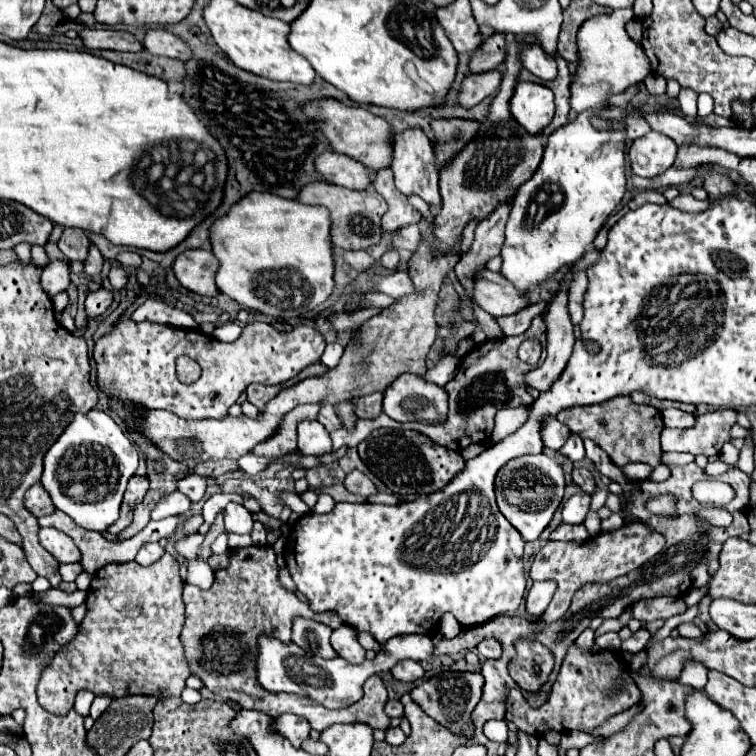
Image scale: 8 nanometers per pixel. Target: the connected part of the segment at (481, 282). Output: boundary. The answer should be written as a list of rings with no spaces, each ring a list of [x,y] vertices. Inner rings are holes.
[[[488,269],[478,275],[476,301],[492,317],[514,315],[530,305],[526,291],[518,291],[510,281],[500,277],[500,273],[492,273]]]

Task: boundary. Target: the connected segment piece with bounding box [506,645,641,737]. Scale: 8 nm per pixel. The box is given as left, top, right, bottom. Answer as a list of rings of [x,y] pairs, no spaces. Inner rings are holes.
[[[570,645],[568,655],[562,663],[558,681],[552,687],[550,699],[540,707],[532,709],[520,691],[510,691],[506,699],[506,719],[512,721],[520,731],[528,731],[532,735],[544,735],[546,731],[584,731],[590,733],[594,727],[602,725],[608,717],[622,713],[639,703],[641,693],[630,676],[628,665],[618,653],[606,651],[598,645],[582,649],[578,645]],[[616,679],[622,679],[626,685],[623,691],[610,689],[615,686]]]

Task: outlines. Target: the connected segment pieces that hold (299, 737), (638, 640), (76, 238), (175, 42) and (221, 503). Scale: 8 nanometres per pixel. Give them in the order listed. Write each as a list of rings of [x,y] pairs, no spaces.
[[[284,713],[280,717],[276,717],[272,721],[272,729],[282,735],[284,739],[288,739],[294,747],[300,747],[304,739],[308,739],[310,735],[310,723],[304,717],[292,715],[292,713]]]
[[[644,627],[644,629],[640,629],[638,633],[634,633],[630,639],[622,641],[622,651],[626,651],[626,653],[638,653],[640,649],[646,647],[648,639],[650,639],[650,633],[648,633],[648,629]]]
[[[64,229],[60,241],[58,241],[58,249],[70,259],[78,259],[78,261],[84,261],[86,255],[88,255],[88,243],[90,239],[86,237],[86,233],[82,229]]]
[[[166,29],[148,31],[142,43],[144,43],[146,51],[152,55],[162,55],[162,57],[180,59],[180,61],[192,59],[192,49],[180,37],[176,37],[174,33],[166,31]]]
[[[216,493],[216,495],[212,495],[212,497],[204,503],[204,521],[206,521],[206,523],[214,523],[216,515],[218,515],[230,501],[242,505],[242,495],[238,495],[238,493]]]

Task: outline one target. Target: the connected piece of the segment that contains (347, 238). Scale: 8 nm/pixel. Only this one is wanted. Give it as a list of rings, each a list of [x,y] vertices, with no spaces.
[[[310,183],[310,187],[304,187],[304,191],[300,191],[298,201],[306,205],[324,205],[330,211],[334,245],[344,251],[368,249],[372,245],[378,245],[382,239],[380,219],[388,211],[388,205],[376,191],[368,193],[368,191],[352,191],[332,183]]]

